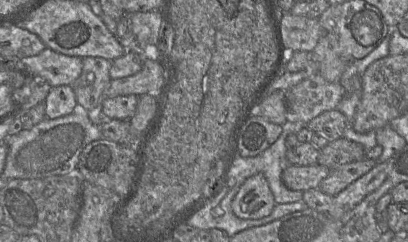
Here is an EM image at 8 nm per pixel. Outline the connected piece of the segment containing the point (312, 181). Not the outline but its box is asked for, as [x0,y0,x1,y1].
[281,163,330,191]

